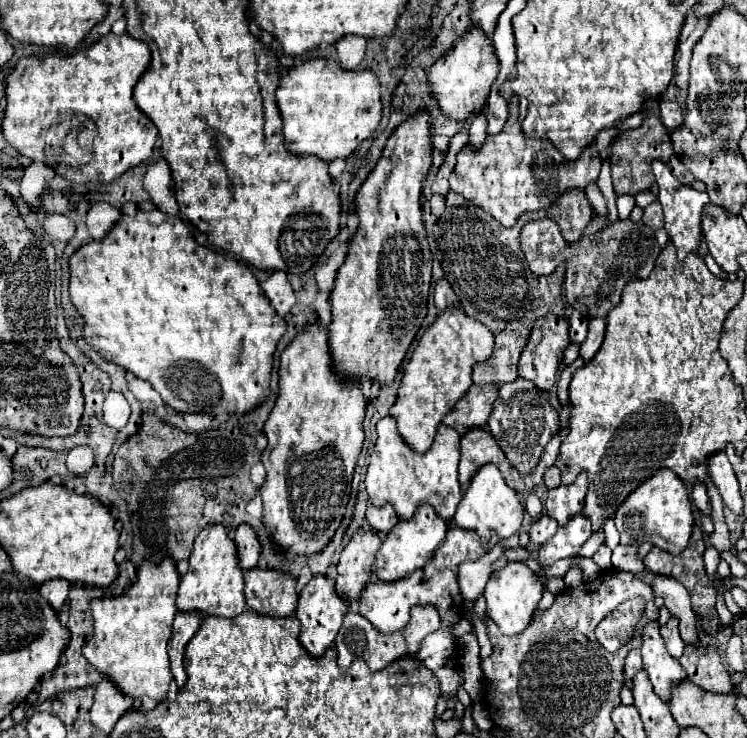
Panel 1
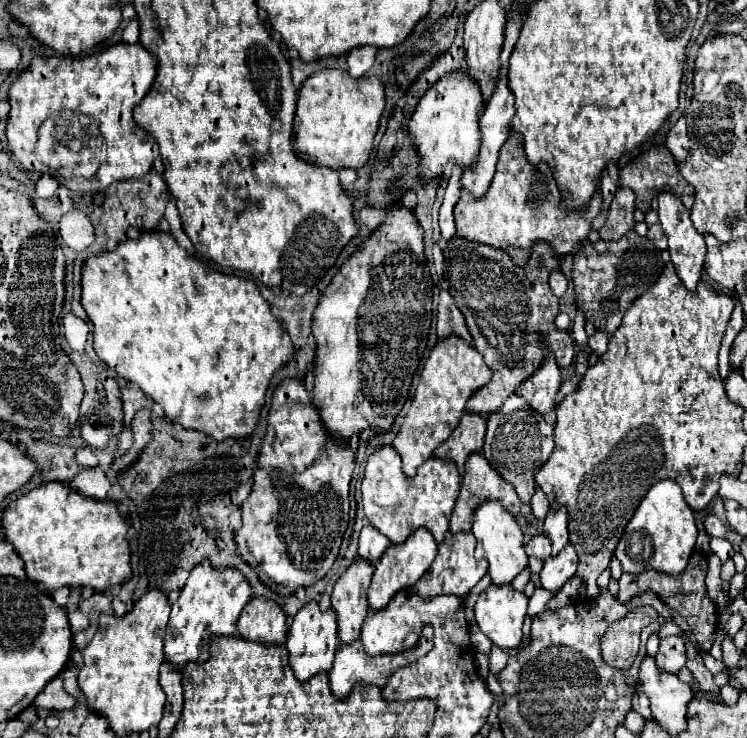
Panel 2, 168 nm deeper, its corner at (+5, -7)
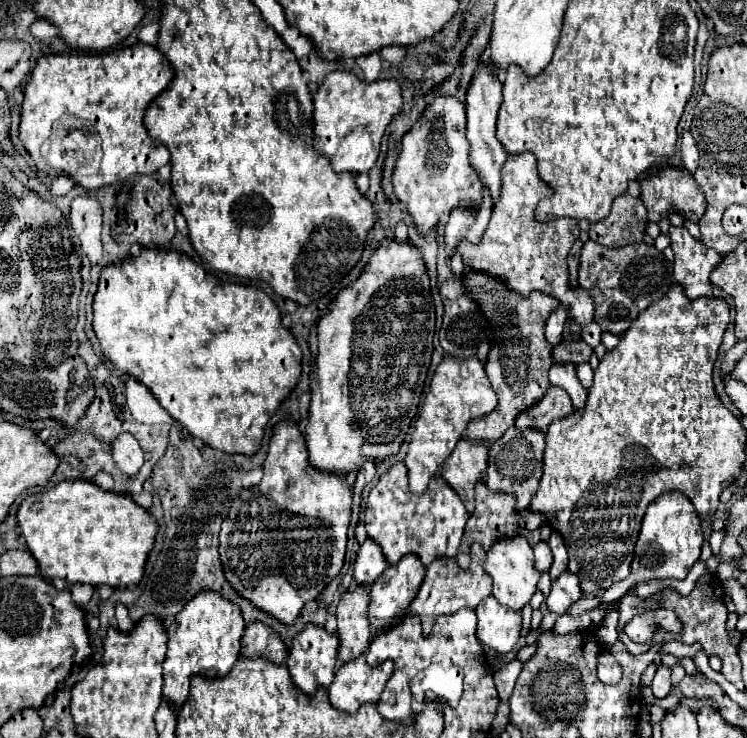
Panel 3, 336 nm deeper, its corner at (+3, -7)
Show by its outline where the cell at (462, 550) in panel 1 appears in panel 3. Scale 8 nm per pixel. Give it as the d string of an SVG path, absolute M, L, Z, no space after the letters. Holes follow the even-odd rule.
M473 543L469 553L471 553L469 569L461 569L455 559L447 559L447 557L437 557L427 567L427 575L423 579L423 585L421 585L419 593L415 595L411 607L409 607L409 611L421 619L423 633L431 631L437 615L441 615L441 613L455 613L455 611L459 611L463 607L475 609L487 595L491 595L491 577L483 571L483 565L481 565L483 555L485 555L483 547Z

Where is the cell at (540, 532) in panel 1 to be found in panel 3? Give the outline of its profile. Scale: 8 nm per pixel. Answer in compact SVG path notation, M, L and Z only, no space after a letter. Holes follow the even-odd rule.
M539 541L537 545L533 545L533 551L535 551L535 567L539 571L547 571L553 563L553 555L551 555L551 549L545 541Z

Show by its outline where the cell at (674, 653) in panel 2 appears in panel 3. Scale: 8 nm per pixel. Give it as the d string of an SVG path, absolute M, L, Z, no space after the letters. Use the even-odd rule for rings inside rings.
M659 665L657 667L657 673L653 677L653 683L651 683L651 689L653 689L653 695L655 697L667 697L669 691L671 691L671 667L667 665Z

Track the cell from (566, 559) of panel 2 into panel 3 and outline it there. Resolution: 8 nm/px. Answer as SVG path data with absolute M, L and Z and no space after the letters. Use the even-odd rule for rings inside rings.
M563 571L553 583L551 583L551 593L547 597L547 609L553 613L565 613L579 597L581 597L581 585L577 573Z

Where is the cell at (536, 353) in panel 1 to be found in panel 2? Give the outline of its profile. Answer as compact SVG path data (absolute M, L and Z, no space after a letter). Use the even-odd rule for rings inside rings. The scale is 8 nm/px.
M549 355L543 361L543 365L535 371L535 375L523 381L515 391L519 397L523 397L529 403L529 407L533 407L541 415L549 413L557 405L555 395L561 387L561 371L553 361L555 361L553 355Z

